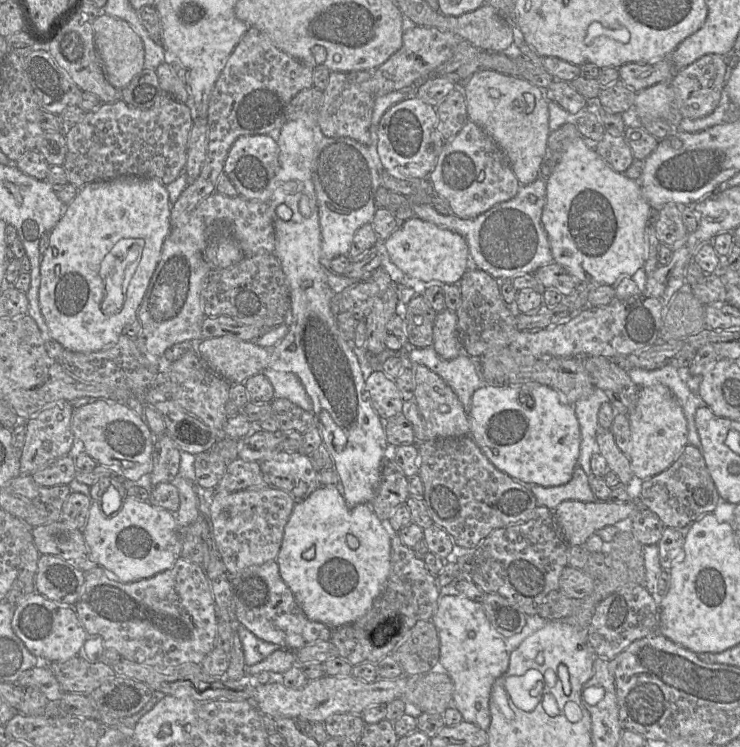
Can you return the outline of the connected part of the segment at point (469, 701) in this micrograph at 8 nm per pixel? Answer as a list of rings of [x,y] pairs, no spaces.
[[[440,595],[431,619],[439,636],[439,667],[453,681],[452,705],[466,722],[487,731],[491,715],[489,700],[493,685],[508,668],[510,653],[505,638],[488,621],[483,605],[464,595]]]

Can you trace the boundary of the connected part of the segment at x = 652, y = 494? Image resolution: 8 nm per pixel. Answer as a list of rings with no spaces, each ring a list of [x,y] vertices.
[[[687,444],[678,458],[666,470],[642,482],[638,502],[654,512],[664,527],[680,530],[686,525],[692,524],[703,515],[712,513],[720,500],[722,499],[706,467],[700,449],[691,444]]]

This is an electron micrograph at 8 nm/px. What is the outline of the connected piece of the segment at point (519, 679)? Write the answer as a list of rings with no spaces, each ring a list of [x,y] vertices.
[[[534,668],[524,675],[508,677],[505,681],[506,691],[514,705],[526,712],[535,709],[541,699],[543,687],[543,675]]]

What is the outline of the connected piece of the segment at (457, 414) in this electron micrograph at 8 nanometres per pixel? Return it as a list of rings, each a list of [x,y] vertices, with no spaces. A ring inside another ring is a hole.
[[[412,364],[415,379],[414,399],[425,421],[426,440],[470,436],[468,413],[453,389],[435,372],[419,364]]]

